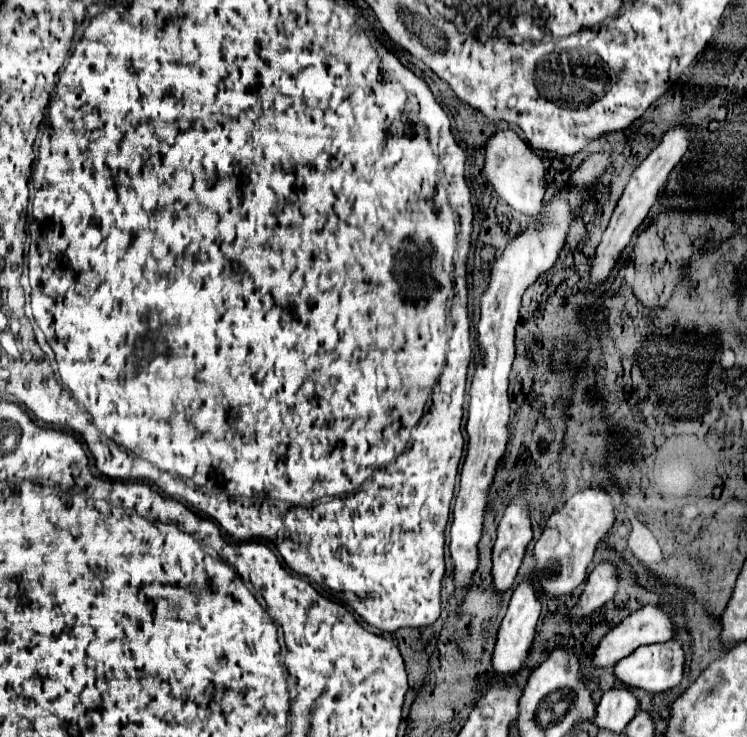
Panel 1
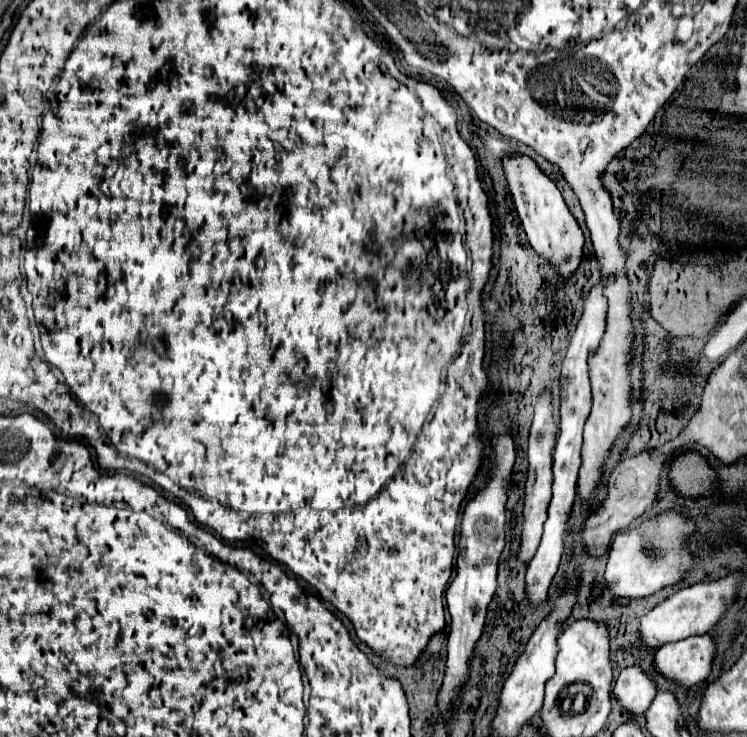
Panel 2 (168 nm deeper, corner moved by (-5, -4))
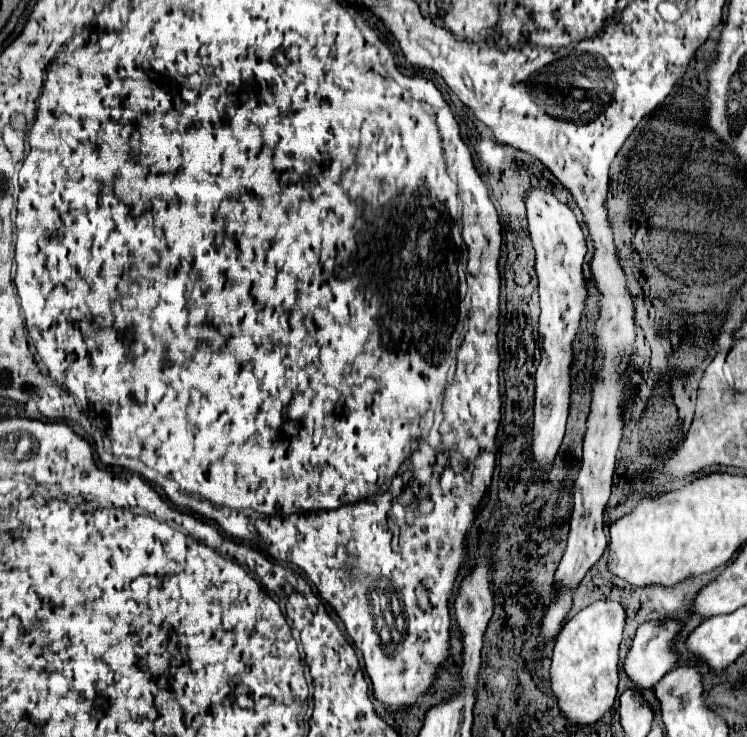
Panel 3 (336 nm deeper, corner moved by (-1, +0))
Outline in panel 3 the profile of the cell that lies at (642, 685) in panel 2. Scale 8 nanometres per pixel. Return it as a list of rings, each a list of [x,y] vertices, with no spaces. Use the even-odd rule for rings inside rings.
[[[673,620],[667,622],[647,622],[637,628],[637,636],[633,640],[631,650],[627,652],[621,668],[627,674],[627,678],[633,682],[637,690],[653,690],[653,686],[673,668],[677,662],[675,654],[671,652],[671,642],[679,632],[679,624]]]

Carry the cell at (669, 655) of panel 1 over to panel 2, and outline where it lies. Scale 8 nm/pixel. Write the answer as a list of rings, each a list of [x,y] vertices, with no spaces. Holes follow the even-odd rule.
[[[709,634],[689,636],[685,640],[661,646],[655,654],[653,668],[659,674],[689,688],[707,680],[715,660],[715,650],[717,644]]]

